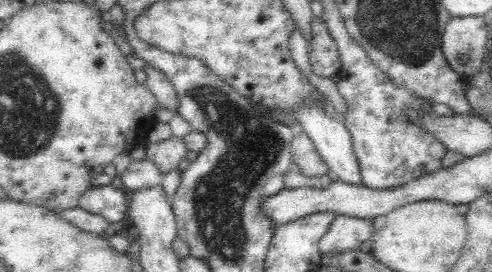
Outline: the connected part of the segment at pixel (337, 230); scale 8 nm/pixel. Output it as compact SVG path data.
M337 214L327 232L321 237L321 254L333 256L343 254L347 250L357 250L363 242L373 240L375 232L376 221L372 219Z

